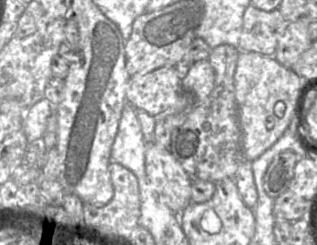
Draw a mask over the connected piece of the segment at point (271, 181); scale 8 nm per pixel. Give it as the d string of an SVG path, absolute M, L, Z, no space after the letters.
M284 151L273 158L263 178L264 190L272 199L289 190L299 159L293 151Z

